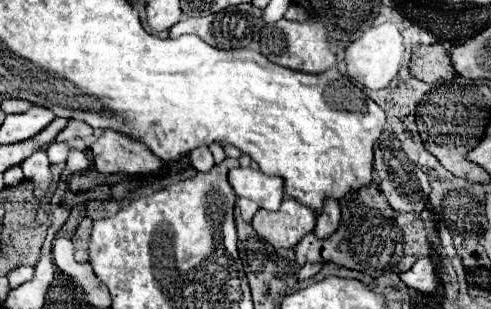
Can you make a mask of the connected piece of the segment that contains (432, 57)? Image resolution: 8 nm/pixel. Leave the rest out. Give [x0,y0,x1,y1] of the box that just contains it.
[409,44,455,82]

